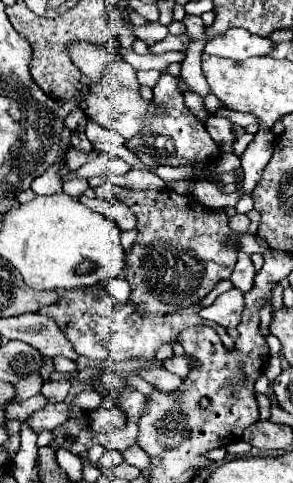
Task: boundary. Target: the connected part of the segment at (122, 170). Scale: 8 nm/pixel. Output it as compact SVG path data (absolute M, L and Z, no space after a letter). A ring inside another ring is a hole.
M91 152L91 158L77 170L69 172L65 166L61 168L61 180L71 180L75 176L81 178L93 178L93 176L123 176L131 168L121 158L107 154L107 152Z

